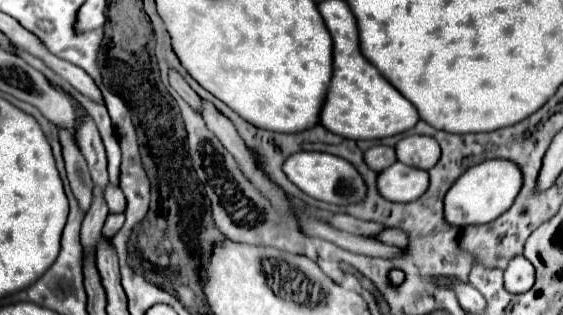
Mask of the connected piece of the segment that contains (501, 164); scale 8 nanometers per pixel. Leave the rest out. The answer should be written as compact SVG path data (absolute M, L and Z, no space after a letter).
M487 160L473 168L469 168L465 174L459 176L459 180L449 188L447 196L443 198L443 216L447 224L455 228L475 226L475 224L487 224L501 216L515 200L519 188L523 184L521 170L509 162L509 160Z

